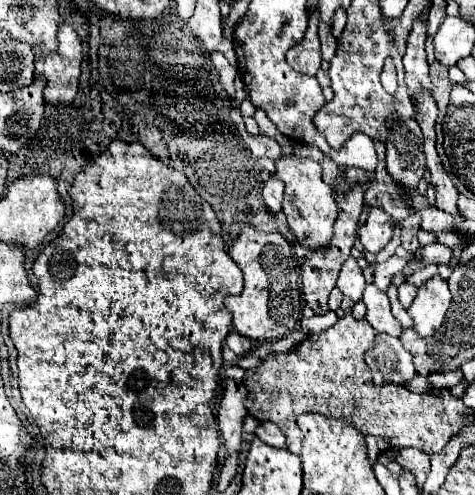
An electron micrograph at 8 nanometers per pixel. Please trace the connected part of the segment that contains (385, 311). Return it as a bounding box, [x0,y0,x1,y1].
[362,283,402,337]

